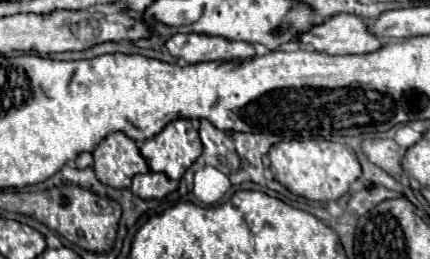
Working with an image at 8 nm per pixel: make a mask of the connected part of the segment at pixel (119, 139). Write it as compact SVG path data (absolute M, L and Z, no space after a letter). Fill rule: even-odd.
M122 132L108 134L92 152L98 180L112 188L128 188L132 176L148 172L136 142Z

